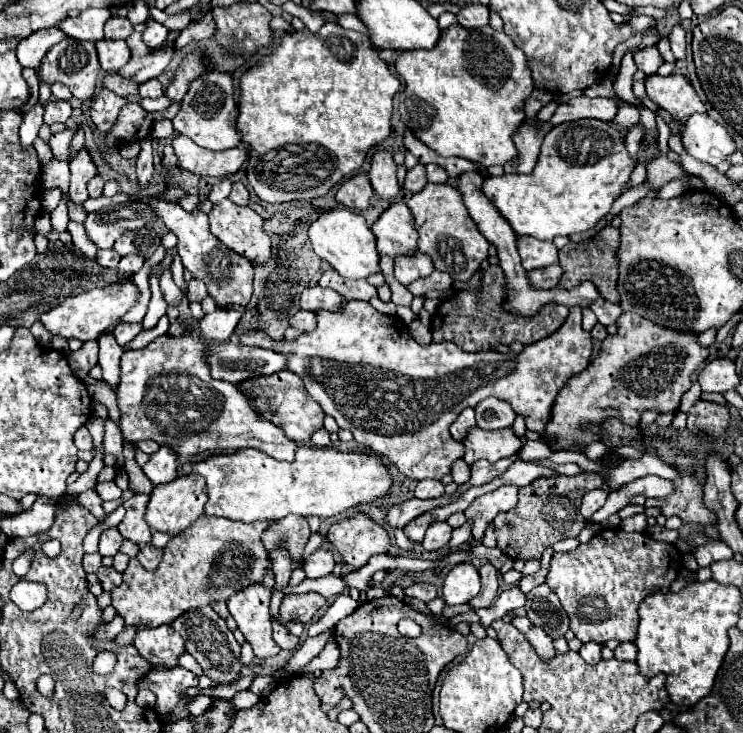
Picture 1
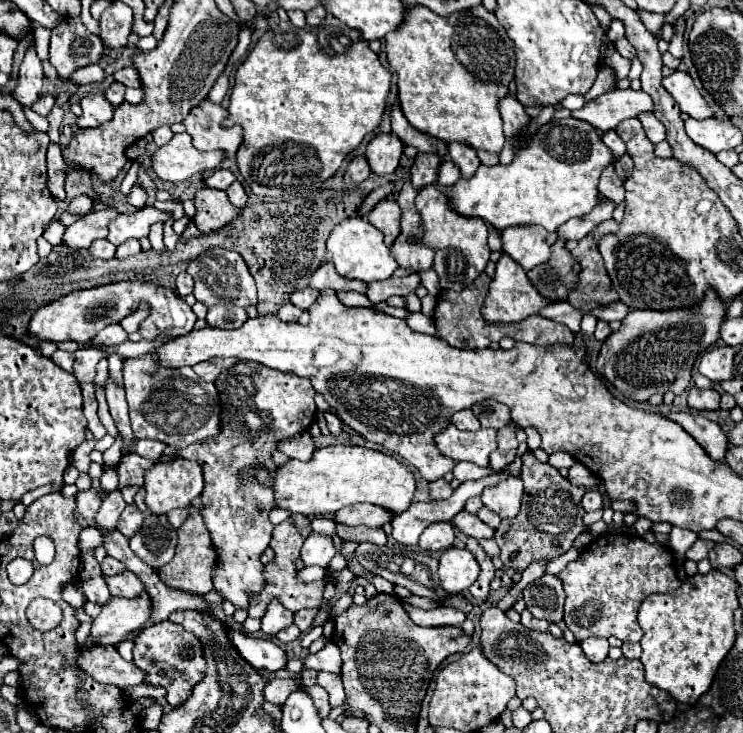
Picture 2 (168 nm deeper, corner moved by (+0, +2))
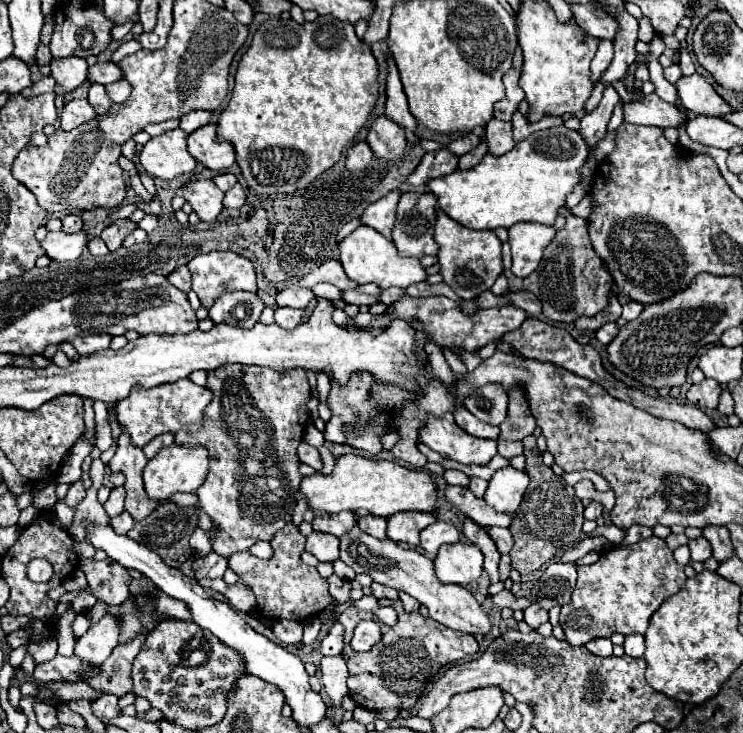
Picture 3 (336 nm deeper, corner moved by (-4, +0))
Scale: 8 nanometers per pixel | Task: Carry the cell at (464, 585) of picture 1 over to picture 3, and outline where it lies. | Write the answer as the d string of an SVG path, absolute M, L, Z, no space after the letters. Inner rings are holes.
M448 543L438 549L434 559L436 577L442 583L468 585L482 575L484 555L472 543Z

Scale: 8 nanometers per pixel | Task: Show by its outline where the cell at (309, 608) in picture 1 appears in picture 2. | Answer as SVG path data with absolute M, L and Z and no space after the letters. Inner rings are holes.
M290 515L282 525L274 527L272 533L270 547L276 553L276 559L272 563L266 565L266 587L262 591L262 595L256 595L250 599L250 607L248 616L261 619L266 612L268 604L276 597L280 599L280 603L290 609L290 611L300 611L300 609L318 609L322 605L322 597L324 597L324 581L314 581L314 583L302 583L296 581L296 560L300 559L300 551L306 537L312 533L310 521L306 515Z

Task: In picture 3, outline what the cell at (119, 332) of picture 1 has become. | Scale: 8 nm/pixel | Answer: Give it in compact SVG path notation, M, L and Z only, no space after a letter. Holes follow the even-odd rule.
M86 335L86 337L74 337L68 343L74 345L78 355L86 355L98 349L108 349L110 347L110 335Z

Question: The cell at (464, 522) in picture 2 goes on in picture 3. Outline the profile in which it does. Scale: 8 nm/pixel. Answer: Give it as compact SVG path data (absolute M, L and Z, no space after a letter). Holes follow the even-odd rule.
M486 527L486 529L488 529L488 533L494 537L494 541L496 541L496 545L498 545L498 551L500 551L500 553L510 553L510 549L512 549L512 545L514 545L514 539L512 539L510 531L504 529L504 527Z

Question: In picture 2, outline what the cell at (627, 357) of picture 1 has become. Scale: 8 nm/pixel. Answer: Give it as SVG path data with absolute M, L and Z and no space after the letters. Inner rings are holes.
M714 295L694 311L630 311L622 319L622 327L602 343L596 371L616 391L638 403L648 401L654 393L682 395L690 387L696 357L718 341L724 313L726 305L718 303Z

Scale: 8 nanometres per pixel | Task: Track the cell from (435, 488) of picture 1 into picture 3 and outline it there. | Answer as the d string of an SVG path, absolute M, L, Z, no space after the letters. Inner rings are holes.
M448 485L446 499L452 501L466 517L474 519L476 523L480 523L484 527L492 527L492 525L508 527L512 523L512 515L498 513L484 499L478 499L468 487L452 487L452 485Z

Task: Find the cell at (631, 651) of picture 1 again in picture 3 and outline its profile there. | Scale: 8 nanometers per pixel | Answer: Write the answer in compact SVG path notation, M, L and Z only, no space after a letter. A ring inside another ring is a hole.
M628 635L624 641L624 651L630 657L642 657L644 655L644 635Z

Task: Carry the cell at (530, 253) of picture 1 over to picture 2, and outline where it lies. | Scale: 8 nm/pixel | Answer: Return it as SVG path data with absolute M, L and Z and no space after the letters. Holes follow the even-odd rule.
M508 227L502 231L502 249L526 271L550 259L554 241L556 233L548 233L544 227Z

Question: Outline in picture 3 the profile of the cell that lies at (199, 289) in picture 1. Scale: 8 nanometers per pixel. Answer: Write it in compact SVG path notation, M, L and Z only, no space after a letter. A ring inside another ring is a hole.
M178 267L176 271L172 271L170 275L168 275L168 281L174 285L174 287L178 287L178 289L182 289L182 291L190 291L190 271L188 271L188 267Z

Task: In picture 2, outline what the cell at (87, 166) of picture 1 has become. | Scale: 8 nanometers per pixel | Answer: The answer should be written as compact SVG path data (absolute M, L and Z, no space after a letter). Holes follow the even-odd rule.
M76 195L74 199L70 199L70 203L68 203L68 213L74 213L74 215L78 215L78 213L88 213L92 209L92 199L88 197L88 195Z

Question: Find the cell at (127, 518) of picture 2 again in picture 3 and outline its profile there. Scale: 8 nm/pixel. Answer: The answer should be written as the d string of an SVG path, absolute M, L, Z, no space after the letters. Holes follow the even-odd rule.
M122 511L118 517L110 519L110 527L118 533L118 535L126 535L126 531L130 531L134 527L134 519L130 517L130 513Z

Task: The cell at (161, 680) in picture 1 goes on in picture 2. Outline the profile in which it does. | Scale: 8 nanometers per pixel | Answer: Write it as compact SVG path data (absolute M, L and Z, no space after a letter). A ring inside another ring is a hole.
M90 647L82 651L82 659L78 661L86 667L88 675L100 683L110 683L118 687L136 687L148 685L146 671L138 669L134 663L124 661L116 647Z

